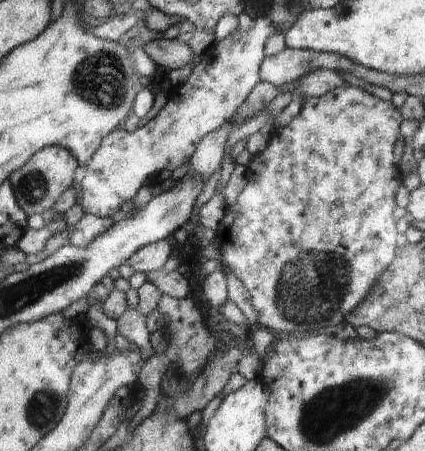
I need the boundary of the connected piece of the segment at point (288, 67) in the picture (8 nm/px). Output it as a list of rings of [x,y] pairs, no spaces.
[[[286,48],[278,55],[264,57],[260,66],[260,80],[279,87],[317,69],[329,69],[339,74],[355,68],[357,64],[352,60],[333,53]]]

